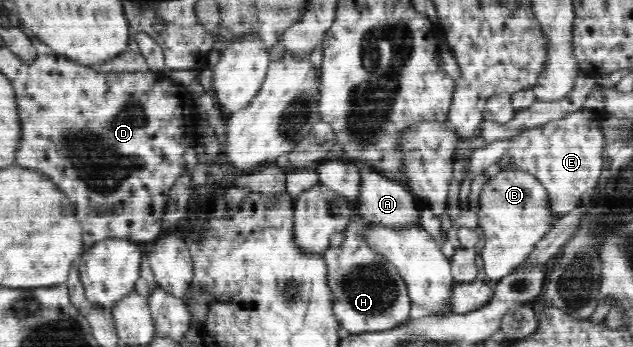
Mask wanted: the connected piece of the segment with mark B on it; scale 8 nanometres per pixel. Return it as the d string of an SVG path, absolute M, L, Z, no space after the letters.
M509 165L489 177L482 189L477 212L478 226L485 240L481 257L486 281L500 281L525 264L527 256L535 250L535 244L547 236L555 220L550 220L553 212L545 187L538 178L522 169Z

